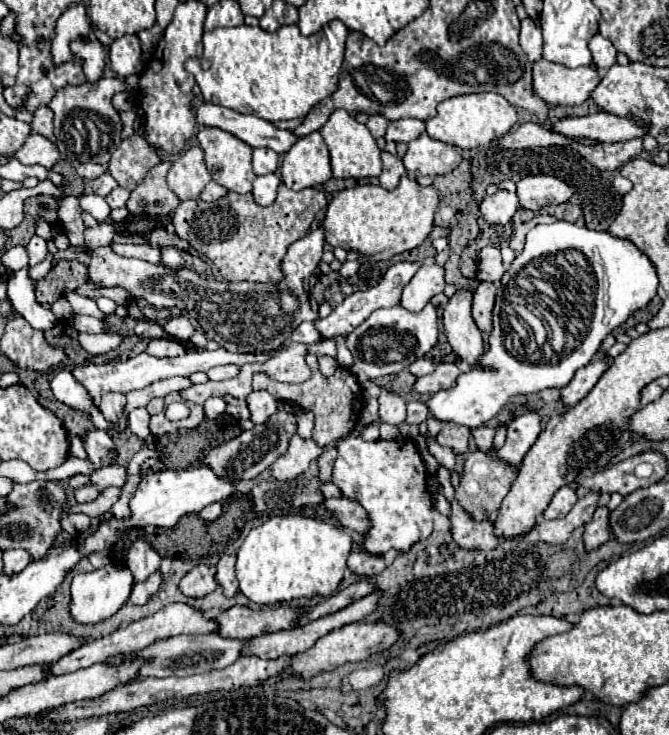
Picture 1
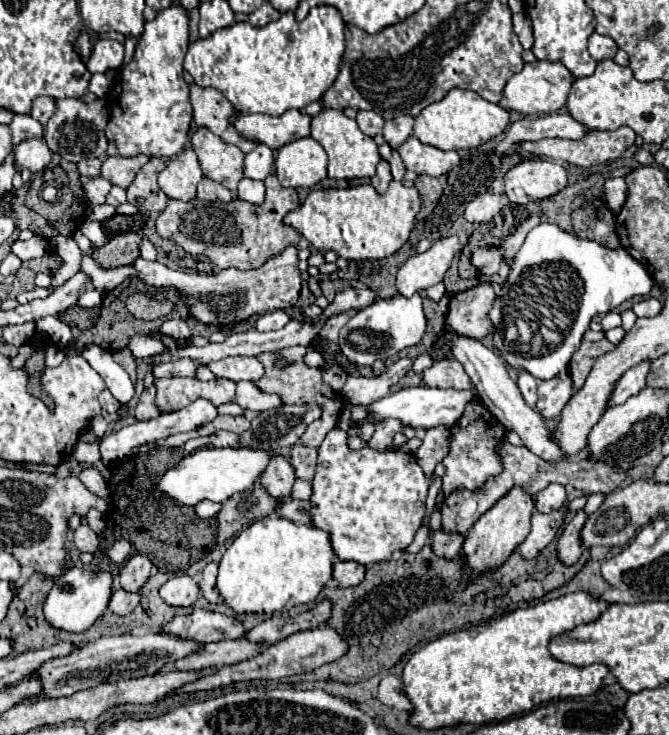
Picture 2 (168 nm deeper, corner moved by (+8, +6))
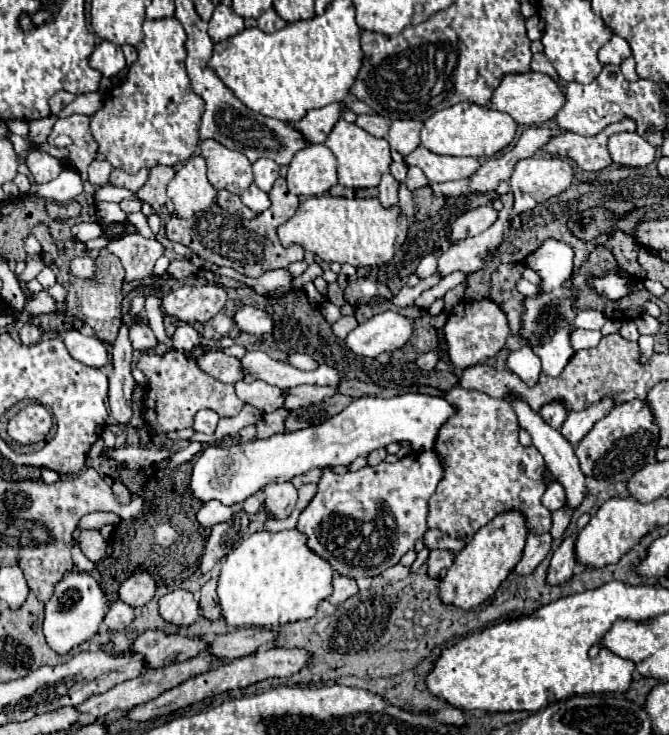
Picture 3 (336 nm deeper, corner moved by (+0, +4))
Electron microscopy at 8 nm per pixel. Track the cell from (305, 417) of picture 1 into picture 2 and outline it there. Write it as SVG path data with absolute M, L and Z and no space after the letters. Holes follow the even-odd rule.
M296 444L290 452L294 470L296 470L296 478L300 480L312 480L314 478L314 470L316 470L316 456L318 456L318 448L308 448L304 444Z

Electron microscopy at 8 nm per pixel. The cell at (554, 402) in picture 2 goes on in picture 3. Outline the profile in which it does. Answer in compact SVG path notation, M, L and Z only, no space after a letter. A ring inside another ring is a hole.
M550 402L550 404L546 404L542 410L540 410L540 416L544 418L544 422L548 424L548 426L552 426L552 428L560 428L562 426L562 422L566 420L566 416L568 416L568 412L566 412L566 408L562 406L562 402Z

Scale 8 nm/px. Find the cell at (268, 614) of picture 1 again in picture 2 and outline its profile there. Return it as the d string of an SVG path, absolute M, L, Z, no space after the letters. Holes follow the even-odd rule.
M198 608L188 616L176 616L168 624L168 632L208 644L226 638L242 638L248 632L248 628L244 626L242 620L234 616Z

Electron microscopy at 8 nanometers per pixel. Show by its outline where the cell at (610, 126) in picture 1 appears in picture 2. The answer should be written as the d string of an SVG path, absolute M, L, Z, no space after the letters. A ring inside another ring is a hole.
M552 112L540 114L536 118L528 116L510 124L506 138L496 146L498 154L512 154L516 152L516 144L520 140L542 140L542 138L568 138L580 140L590 132L588 126L572 118L568 112Z

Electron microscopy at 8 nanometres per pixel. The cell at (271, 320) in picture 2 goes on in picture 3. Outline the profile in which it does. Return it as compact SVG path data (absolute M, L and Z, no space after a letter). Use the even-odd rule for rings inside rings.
M242 306L234 312L232 316L234 324L240 328L240 332L246 332L246 334L270 334L272 330L272 322L270 322L270 316L264 312L264 310L258 310L254 306Z

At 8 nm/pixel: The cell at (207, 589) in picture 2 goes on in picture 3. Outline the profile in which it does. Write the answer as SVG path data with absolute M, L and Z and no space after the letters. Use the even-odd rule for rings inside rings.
M208 580L204 588L200 590L200 614L214 622L220 618L220 606L218 606L218 596L216 596L216 580Z

